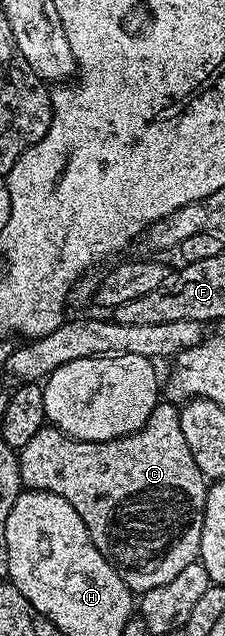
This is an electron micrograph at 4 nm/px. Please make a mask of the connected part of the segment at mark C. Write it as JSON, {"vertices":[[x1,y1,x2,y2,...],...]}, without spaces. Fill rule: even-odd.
{"vertices":[[158,401,157,406,151,412,147,424,142,430,136,430,134,434,128,434,115,440,103,440,102,442,84,442,75,440,67,436,63,431,56,430,54,426,46,425,39,432,35,432,35,437,22,448,19,452,17,463,21,473,21,485,25,490,46,490,55,496,63,496,75,512,79,512,79,520,87,528,95,548,107,561,117,567,121,579,129,585,129,589,138,595,145,594,151,588,159,588,159,584,168,584,168,582,182,570,187,568,187,564,198,561,201,553,201,537,203,536,203,512,205,511,205,501,209,486,203,472,199,472,199,464,195,464,195,456,191,456,191,447,187,445,187,440,183,437,183,424,181,423,181,411,172,401]]}

